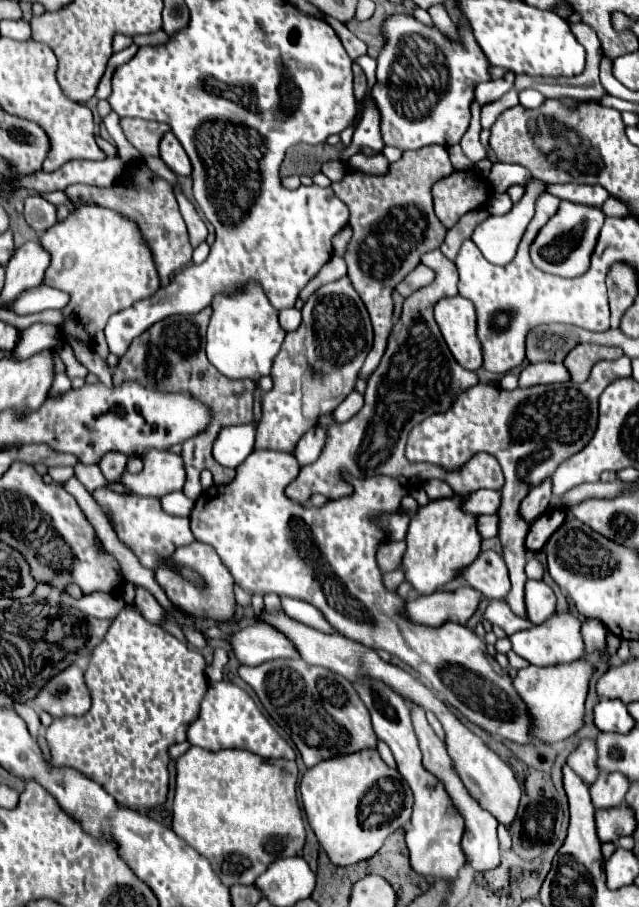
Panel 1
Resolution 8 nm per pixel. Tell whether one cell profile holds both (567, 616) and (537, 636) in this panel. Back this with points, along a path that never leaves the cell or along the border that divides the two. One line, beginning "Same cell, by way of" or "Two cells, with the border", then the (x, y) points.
Same cell, by way of (543, 637)

